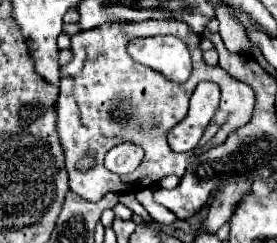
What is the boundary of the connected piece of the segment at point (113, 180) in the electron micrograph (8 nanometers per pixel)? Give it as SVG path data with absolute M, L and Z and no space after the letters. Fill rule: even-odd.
M144 20L144 22L108 22L92 30L78 32L72 36L70 46L74 58L60 68L60 96L56 102L58 110L58 136L62 140L62 148L66 154L66 168L70 176L70 190L82 196L84 200L98 202L108 192L136 192L146 188L164 176L176 174L184 176L188 164L182 164L182 154L176 154L168 146L168 132L182 122L188 113L189 99L198 82L210 80L216 82L222 90L220 108L208 124L201 141L206 144L216 136L216 132L228 124L230 130L242 128L248 124L254 110L254 90L230 78L220 66L208 66L202 58L200 36L190 30L186 22L180 20ZM172 34L188 46L192 54L192 74L184 84L176 84L168 80L164 74L148 68L144 64L136 64L126 52L126 44L132 38L160 36ZM122 142L136 142L144 150L142 164L132 174L114 174L108 172L102 164L106 152ZM84 156L94 156L96 164L90 170L78 170L76 164Z

